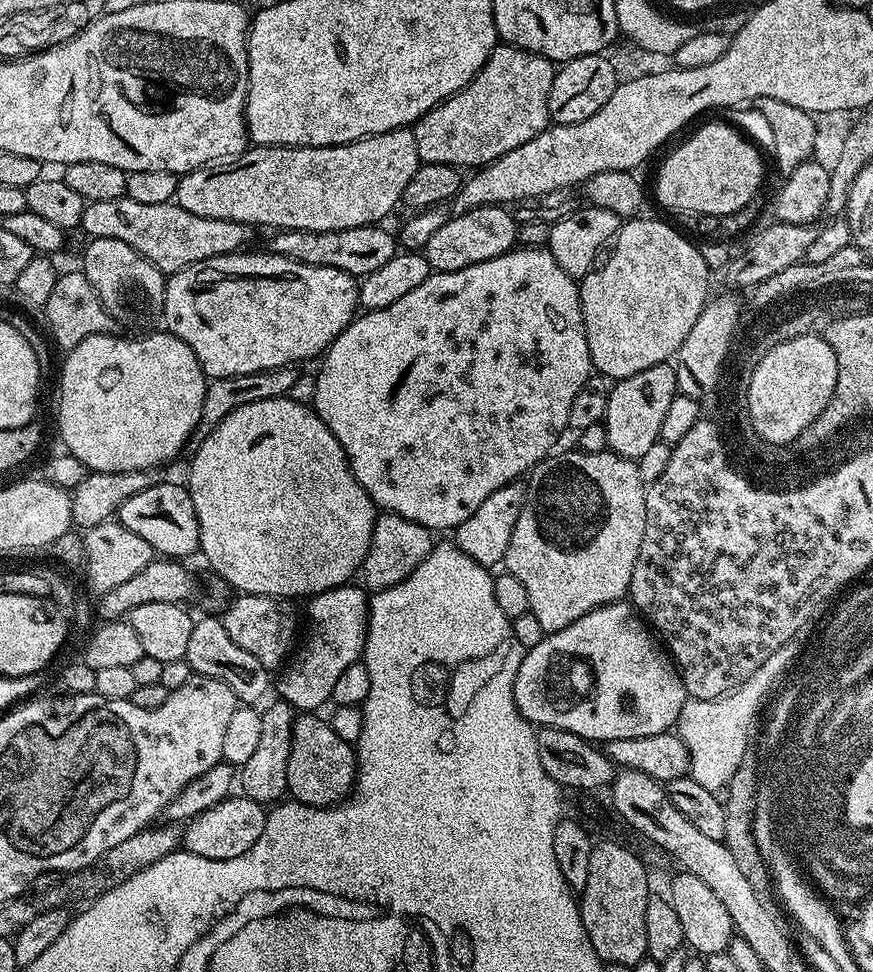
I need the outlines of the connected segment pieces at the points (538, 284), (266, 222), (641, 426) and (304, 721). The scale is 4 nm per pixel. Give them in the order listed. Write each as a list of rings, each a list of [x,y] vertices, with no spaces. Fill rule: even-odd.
[[[517,246],[498,258],[471,264],[462,270],[433,272],[426,278],[426,282],[422,282],[422,286],[398,298],[398,302],[382,310],[357,315],[323,353],[320,362],[320,372],[315,373],[314,411],[332,431],[334,438],[338,438],[342,450],[348,455],[354,478],[366,490],[377,509],[410,518],[410,522],[418,522],[429,530],[455,530],[462,522],[466,522],[466,518],[470,518],[470,514],[474,514],[474,510],[478,510],[478,506],[482,506],[482,502],[486,502],[486,498],[490,498],[490,494],[494,494],[494,490],[502,490],[502,486],[515,484],[527,477],[555,449],[552,447],[556,439],[566,432],[570,402],[574,402],[574,394],[582,390],[594,372],[580,309],[579,283],[573,276],[566,274],[558,262],[554,262],[547,247],[523,246]]]
[[[411,127],[395,128],[349,144],[329,148],[286,148],[252,146],[223,166],[196,168],[176,181],[175,203],[198,218],[226,218],[271,230],[293,228],[303,232],[350,230],[354,226],[379,225],[401,203],[410,178],[421,166],[416,133]]]
[[[668,362],[638,370],[638,374],[630,378],[615,381],[608,393],[606,414],[602,421],[608,448],[617,456],[639,462],[648,447],[654,446],[660,440],[662,422],[666,418],[670,402],[674,402],[677,395],[676,370]]]
[[[300,714],[292,721],[290,758],[286,762],[286,782],[297,804],[330,808],[351,793],[356,782],[356,749],[334,734],[331,723],[320,714]]]

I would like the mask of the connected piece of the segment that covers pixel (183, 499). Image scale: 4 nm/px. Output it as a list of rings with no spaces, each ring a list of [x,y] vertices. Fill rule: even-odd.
[[[163,482],[134,494],[122,502],[118,519],[126,530],[134,530],[150,542],[153,553],[164,558],[188,558],[200,552],[200,535],[198,534],[198,514],[194,514],[194,502],[183,483],[170,484]]]

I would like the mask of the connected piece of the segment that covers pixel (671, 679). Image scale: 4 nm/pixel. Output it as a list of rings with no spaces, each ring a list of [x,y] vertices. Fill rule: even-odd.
[[[628,602],[595,608],[590,614],[578,618],[578,622],[570,622],[570,626],[562,630],[547,633],[538,646],[525,651],[514,678],[514,702],[533,726],[570,730],[583,740],[593,742],[646,738],[650,734],[675,729],[685,699],[679,667]]]

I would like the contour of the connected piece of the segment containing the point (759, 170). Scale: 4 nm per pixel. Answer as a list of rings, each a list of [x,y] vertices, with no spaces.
[[[708,124],[705,128],[700,128],[685,144],[680,144],[668,157],[664,160],[664,165],[660,168],[660,173],[656,176],[656,200],[664,208],[673,208],[676,212],[701,212],[704,216],[712,216],[711,218],[719,218],[730,214],[734,210],[742,210],[742,206],[746,206],[750,201],[757,199],[756,191],[760,188],[760,183],[764,180],[764,160],[760,157],[760,152],[747,140],[744,136],[739,136],[734,129],[728,124]]]

